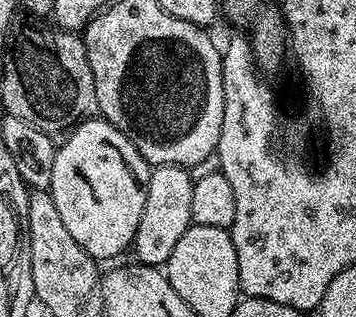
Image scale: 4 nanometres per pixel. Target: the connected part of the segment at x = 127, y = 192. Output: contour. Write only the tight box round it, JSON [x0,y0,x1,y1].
[50,116,152,258]

